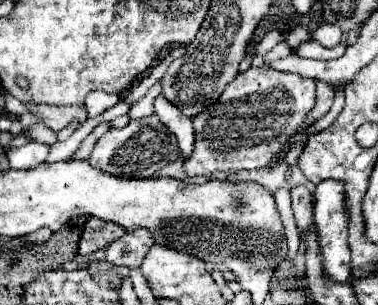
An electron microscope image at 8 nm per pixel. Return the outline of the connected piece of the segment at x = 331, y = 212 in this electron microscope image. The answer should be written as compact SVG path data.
M326 180L316 186L316 202L314 202L314 224L318 232L318 246L320 246L320 256L322 256L322 270L324 274L338 282L344 284L350 278L350 248L348 248L348 214L344 210L344 184Z

